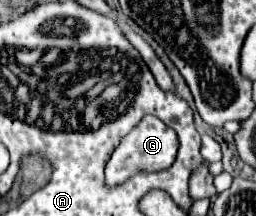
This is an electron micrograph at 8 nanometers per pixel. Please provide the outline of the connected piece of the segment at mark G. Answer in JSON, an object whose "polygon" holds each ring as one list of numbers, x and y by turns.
{"polygon":[[145,116,121,140,121,144,111,154,111,160,105,166,107,184,111,184,111,186,121,184,121,180,127,180,131,174,135,174,139,170,163,170,163,168,169,168,175,162,175,158,177,158,177,150,179,150,179,140,177,140,175,130,171,132,171,128,167,128,155,116]]}

